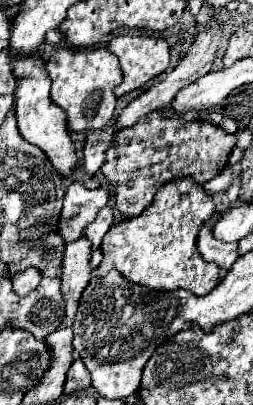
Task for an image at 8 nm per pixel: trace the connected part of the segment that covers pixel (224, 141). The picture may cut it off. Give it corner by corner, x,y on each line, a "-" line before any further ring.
156,112
140,118
134,126
120,130
120,134
116,136
114,144
106,154
106,164
100,168
100,172
106,176
110,188
116,192
114,196
116,210
120,210
122,216
140,216
152,204
156,190
172,182
174,178
192,176
194,182
202,186
204,182
218,176
224,170
234,146
236,146
236,136
228,134
220,126
214,126
206,120
182,120
180,116
160,116
160,112

